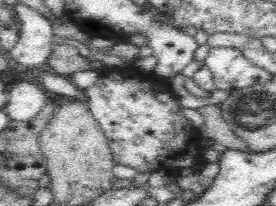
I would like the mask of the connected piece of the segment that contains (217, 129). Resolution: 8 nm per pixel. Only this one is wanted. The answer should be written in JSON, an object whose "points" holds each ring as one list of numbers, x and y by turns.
{"points":[[206,105,199,108,204,118,201,134,211,138,213,142,226,146,228,150,246,151,247,144,233,133,229,124,224,120,219,105]]}

